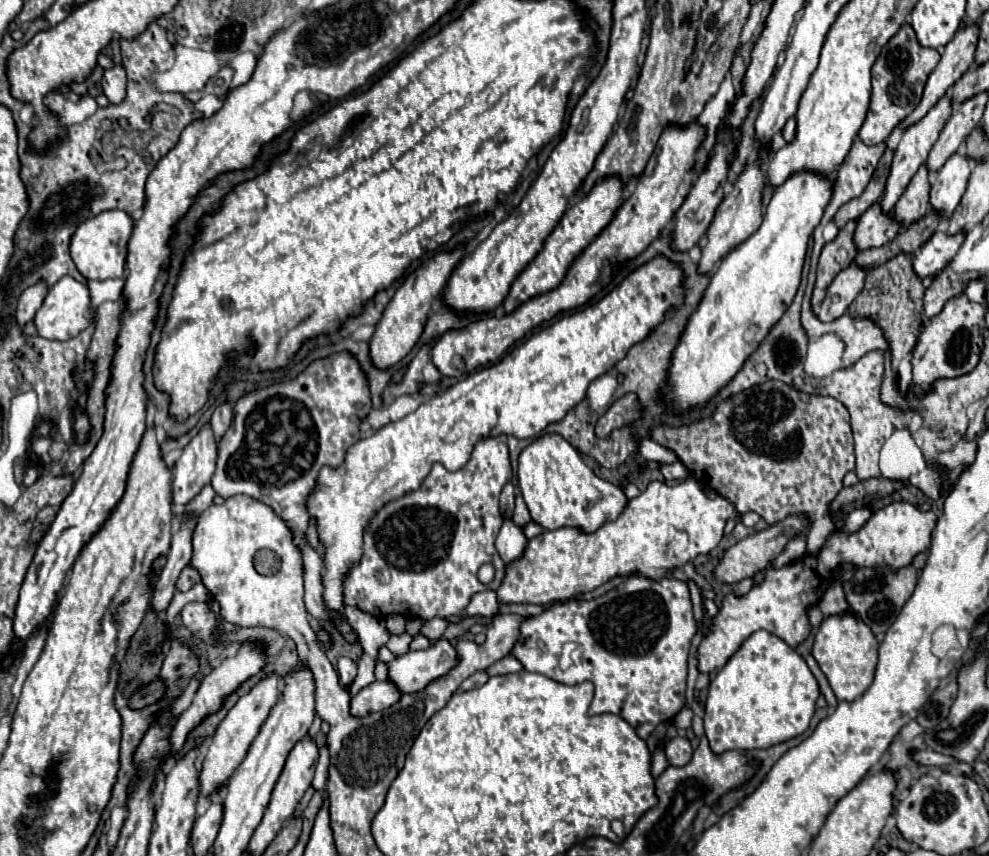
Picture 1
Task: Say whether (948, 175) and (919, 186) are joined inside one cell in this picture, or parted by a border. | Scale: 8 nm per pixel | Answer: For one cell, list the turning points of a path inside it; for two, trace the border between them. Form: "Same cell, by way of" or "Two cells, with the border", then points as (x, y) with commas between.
Two cells, with the border (930, 209), (929, 200), (931, 193), (931, 172)

